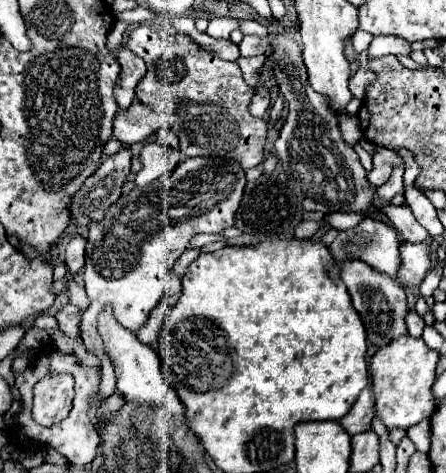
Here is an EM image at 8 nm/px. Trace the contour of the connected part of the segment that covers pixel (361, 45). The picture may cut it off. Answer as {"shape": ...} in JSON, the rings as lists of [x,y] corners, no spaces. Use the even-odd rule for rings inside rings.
{"shape":[[[357,30],[357,34],[353,36],[353,46],[357,52],[363,52],[371,40],[373,40],[373,34],[369,34],[365,30]]]}

